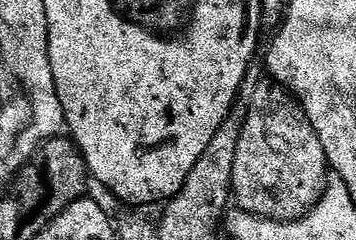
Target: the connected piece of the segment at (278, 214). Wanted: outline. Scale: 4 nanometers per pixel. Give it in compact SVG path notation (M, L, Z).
M280 85L261 87L249 103L249 116L245 119L237 141L237 156L233 162L232 198L240 210L257 217L282 221L296 221L309 214L330 186L331 164L313 123L305 115L305 108L286 88Z

